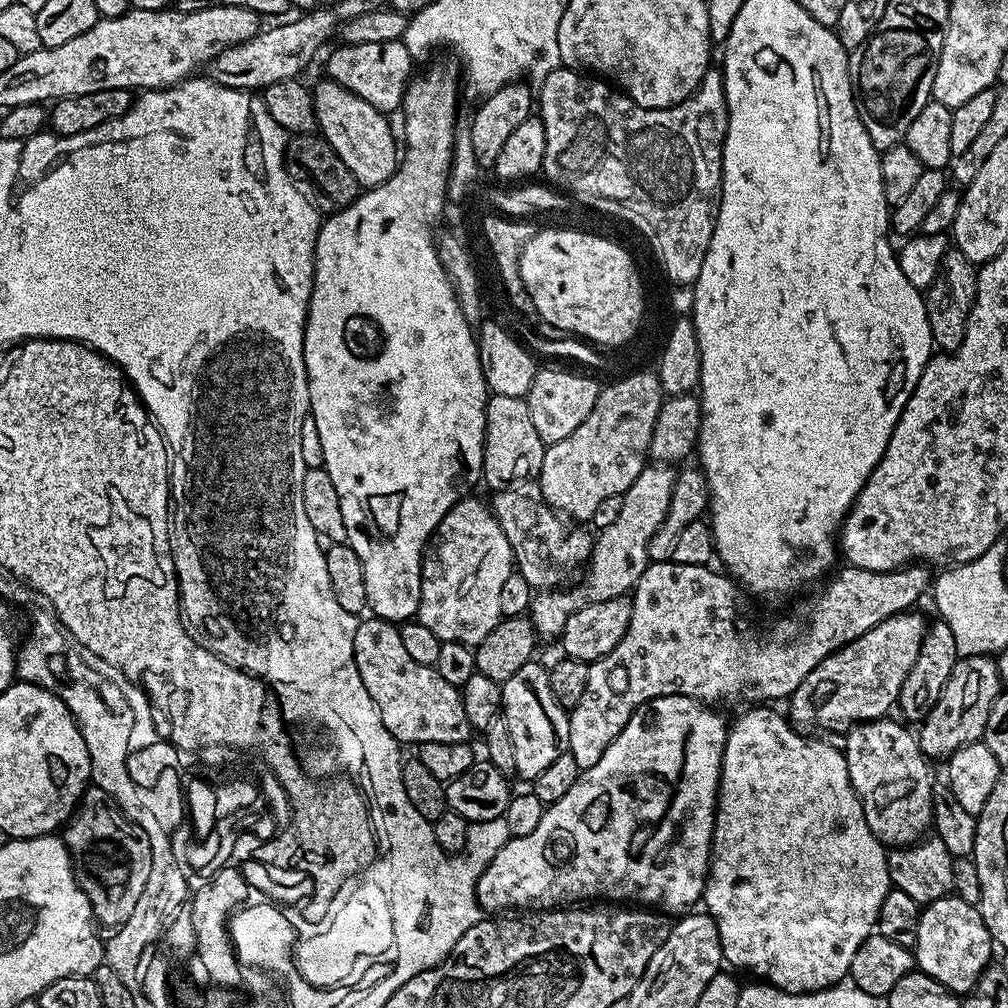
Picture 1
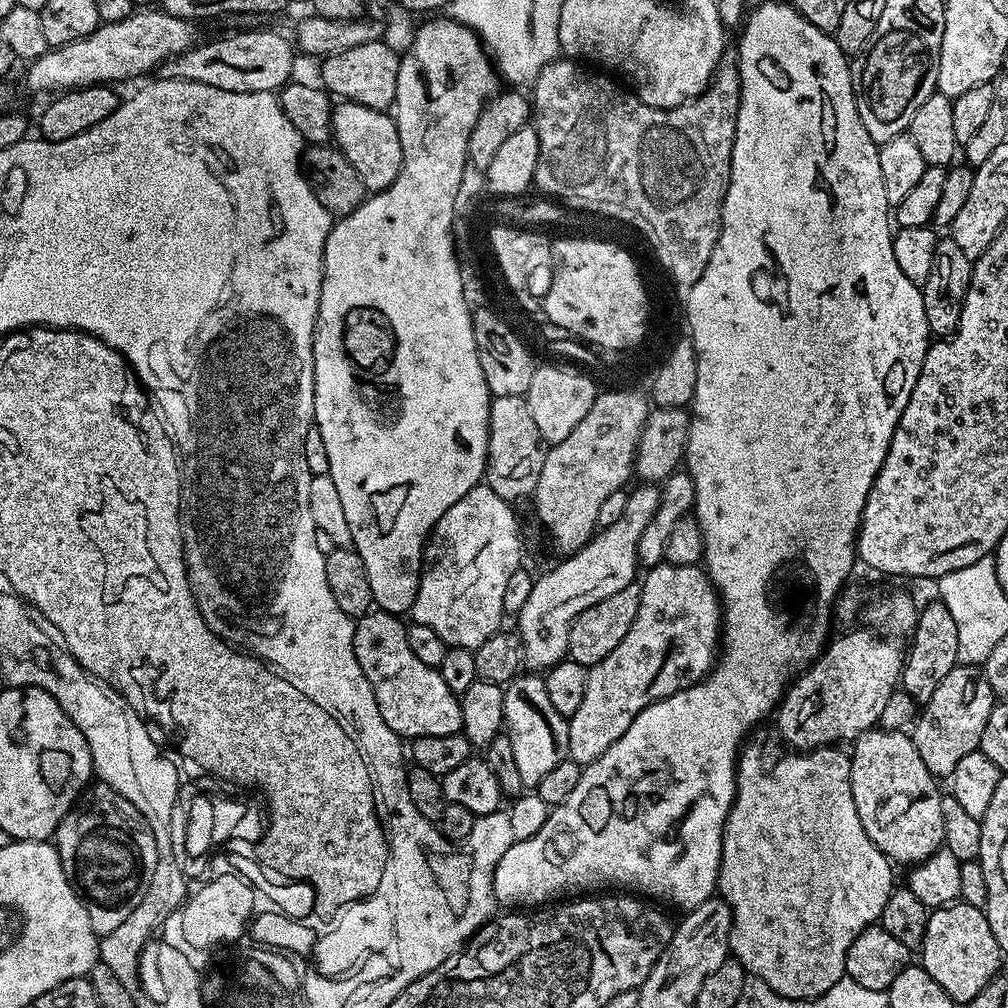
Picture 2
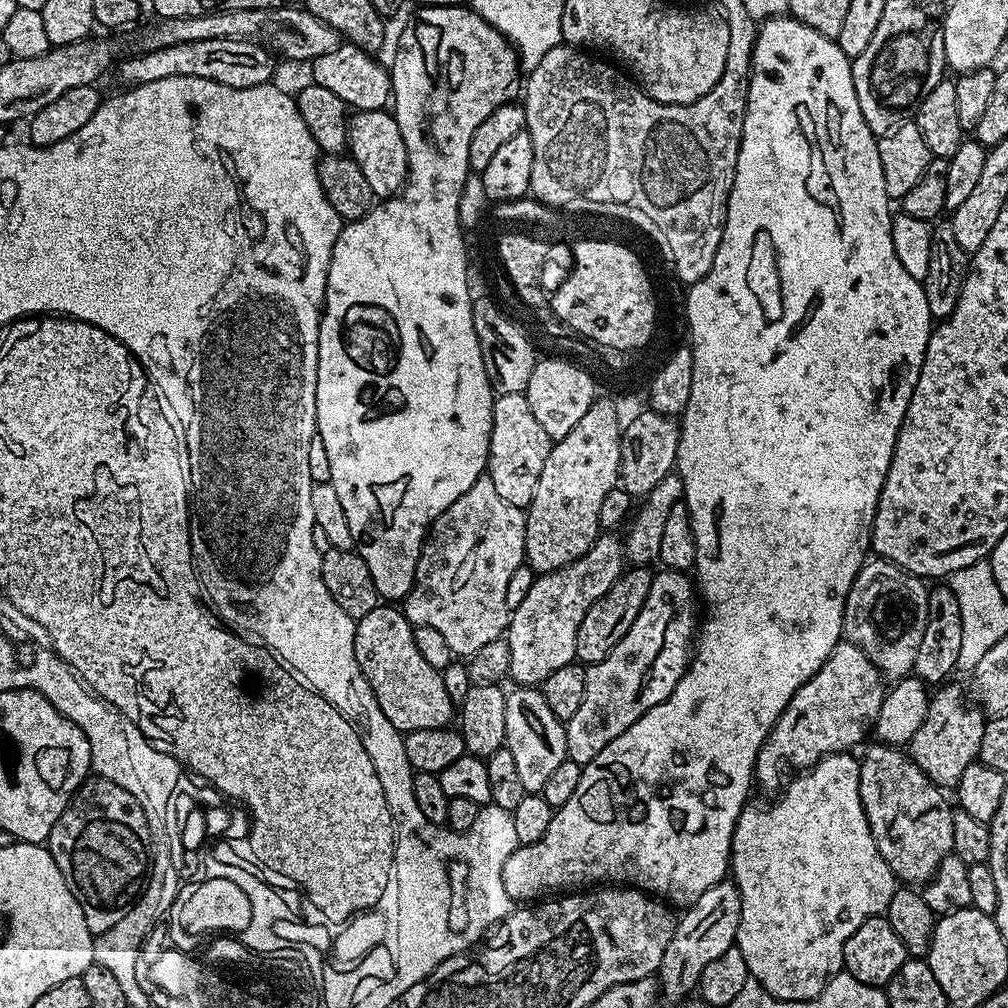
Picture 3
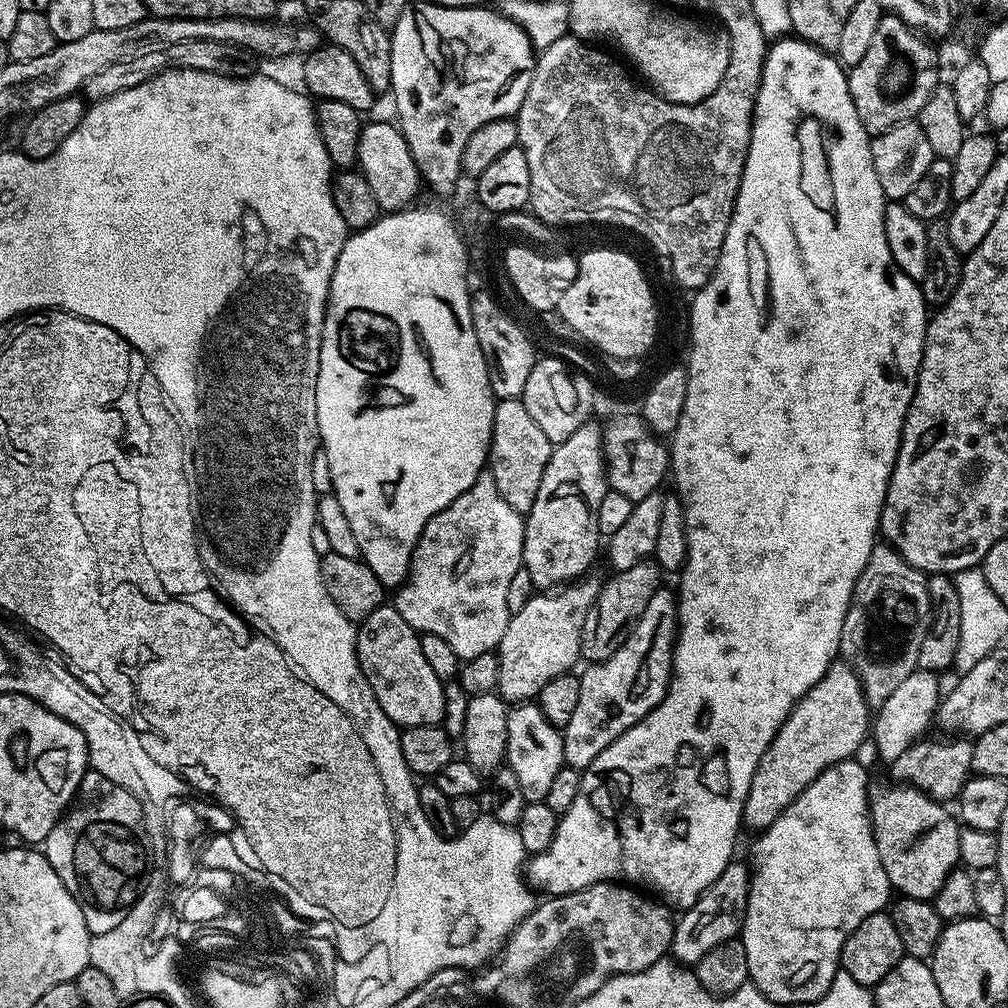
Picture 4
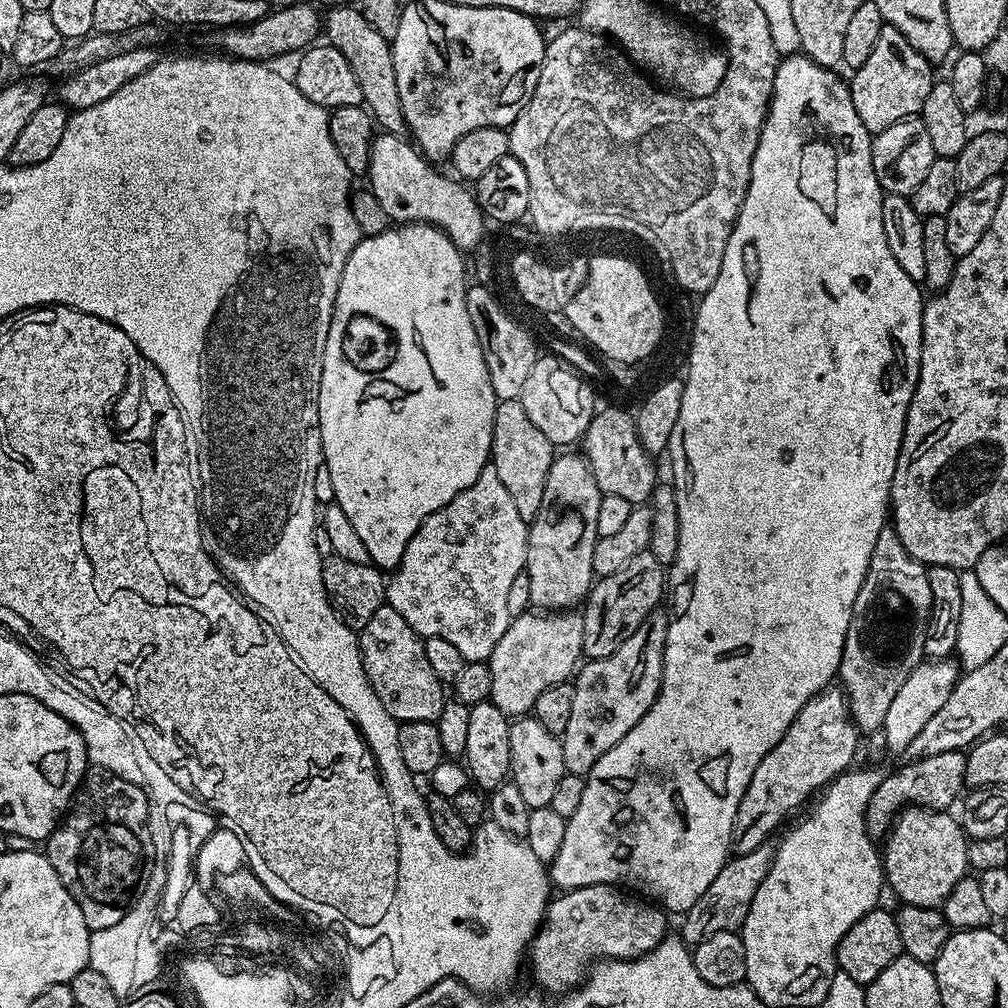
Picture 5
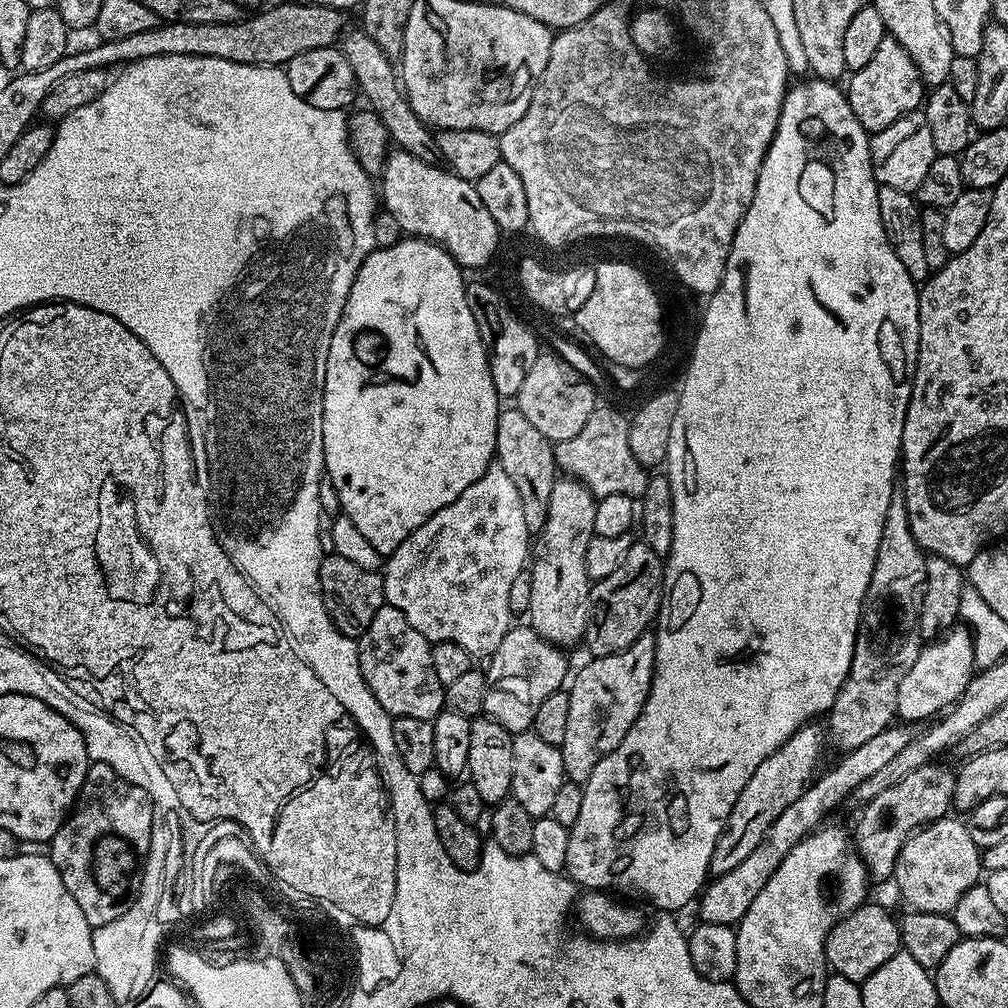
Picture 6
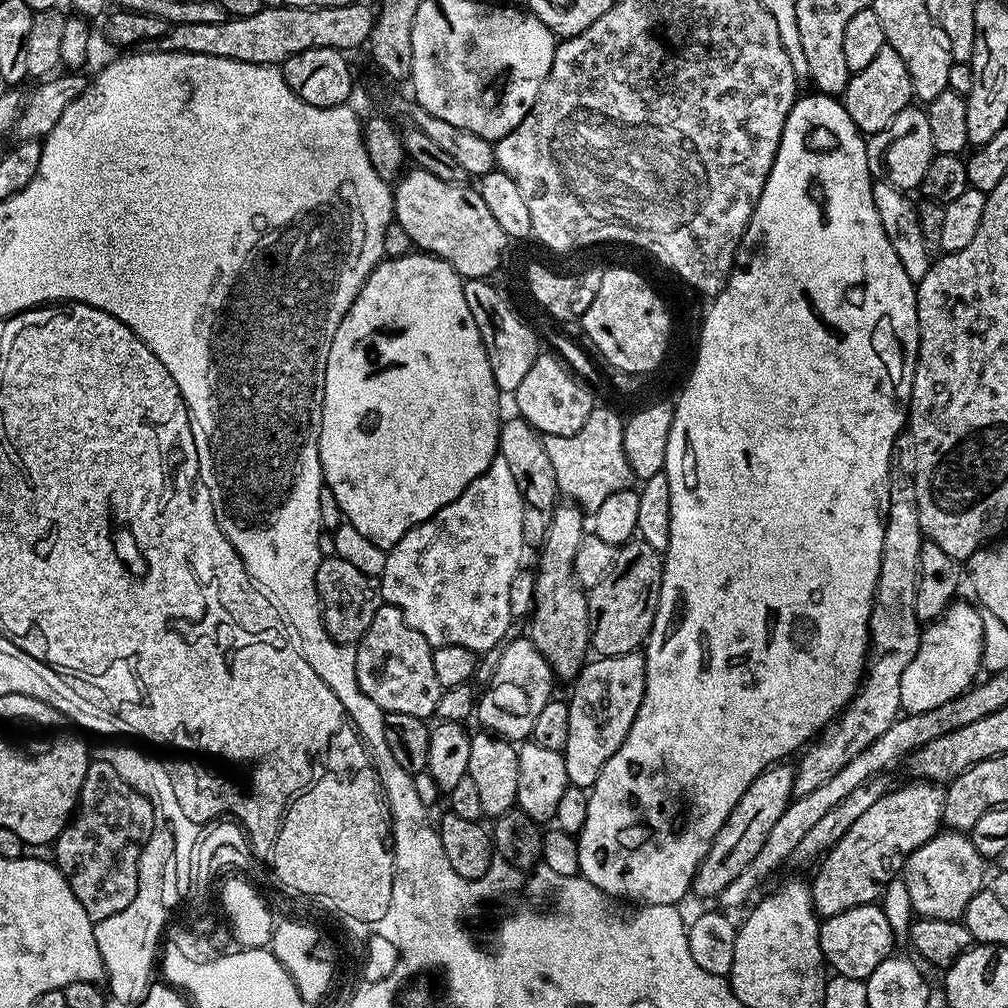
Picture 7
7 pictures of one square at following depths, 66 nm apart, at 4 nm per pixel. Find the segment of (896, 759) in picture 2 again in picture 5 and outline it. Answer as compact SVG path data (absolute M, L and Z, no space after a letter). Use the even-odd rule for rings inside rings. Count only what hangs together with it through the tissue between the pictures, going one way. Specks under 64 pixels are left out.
M909 806L896 817L886 839L882 844L882 863L884 865L884 879L887 887L897 896L900 904L910 906L926 906L940 908L944 899L958 886L963 876L969 875L968 841L959 819L952 817L951 811L935 812L933 808L918 808Z

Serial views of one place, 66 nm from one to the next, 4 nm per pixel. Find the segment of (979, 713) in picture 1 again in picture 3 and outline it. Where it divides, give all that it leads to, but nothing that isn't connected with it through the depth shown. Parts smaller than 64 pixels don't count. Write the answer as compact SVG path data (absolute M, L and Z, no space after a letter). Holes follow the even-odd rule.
M948 682L939 689L940 692L931 697L928 702L928 713L918 726L918 734L914 734L911 744L906 751L913 762L932 780L941 790L955 789L962 778L966 766L977 763L982 746L982 734L986 723L986 716L979 707L973 706L964 697L964 692L958 685Z

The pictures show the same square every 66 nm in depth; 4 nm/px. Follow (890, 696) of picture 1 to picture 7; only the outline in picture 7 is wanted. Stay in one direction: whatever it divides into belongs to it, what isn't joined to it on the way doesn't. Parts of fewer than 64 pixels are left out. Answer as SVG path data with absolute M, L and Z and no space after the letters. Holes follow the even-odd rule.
M781 762L758 774L758 778L750 782L746 794L738 798L722 830L718 830L706 858L702 858L702 862L696 868L692 879L692 892L695 895L700 895L704 900L710 899L711 896L712 899L720 897L722 890L726 889L726 886L729 886L730 882L733 882L734 878L750 865L758 850L762 849L763 842L774 827L774 822L782 816L786 806L792 803L795 777L793 765Z

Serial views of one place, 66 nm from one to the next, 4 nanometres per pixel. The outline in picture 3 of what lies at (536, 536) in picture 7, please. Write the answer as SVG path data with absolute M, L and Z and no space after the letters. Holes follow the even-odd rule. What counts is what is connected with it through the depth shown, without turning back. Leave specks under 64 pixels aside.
M525 393L499 394L493 399L486 474L510 506L527 509L534 498L534 490L538 490L538 478L542 478L542 466L546 466L546 458L550 458L553 443L546 430L542 430L538 418L534 418L534 410L530 410Z

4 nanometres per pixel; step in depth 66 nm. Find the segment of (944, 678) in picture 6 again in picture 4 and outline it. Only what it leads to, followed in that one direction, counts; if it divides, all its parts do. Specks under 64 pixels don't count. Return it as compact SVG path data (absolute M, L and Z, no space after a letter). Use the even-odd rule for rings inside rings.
M912 672L910 678L905 678L882 702L882 706L875 709L874 719L870 724L870 740L876 743L876 752L885 762L896 760L901 754L906 754L910 746L925 735L928 727L933 727L936 719L936 710L940 707L942 688L940 692L941 677L934 672Z

